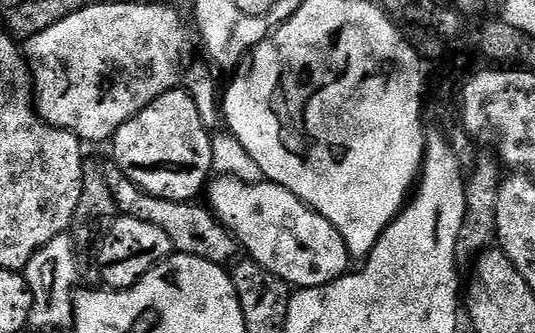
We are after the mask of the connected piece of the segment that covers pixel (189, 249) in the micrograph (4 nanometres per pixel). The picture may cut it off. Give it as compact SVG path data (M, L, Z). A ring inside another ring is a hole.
M114 167L108 168L106 174L109 187L115 196L116 210L120 214L132 217L133 219L145 219L145 223L154 223L156 227L161 227L161 231L165 231L165 235L169 235L174 252L193 255L197 259L205 259L222 266L226 266L228 264L227 261L232 260L231 262L234 262L236 260L235 249L237 253L237 242L235 237L215 218L215 214L211 212L206 204L161 199L157 195L149 195L144 189L137 187L137 183L133 183L133 179L129 179L120 169Z

